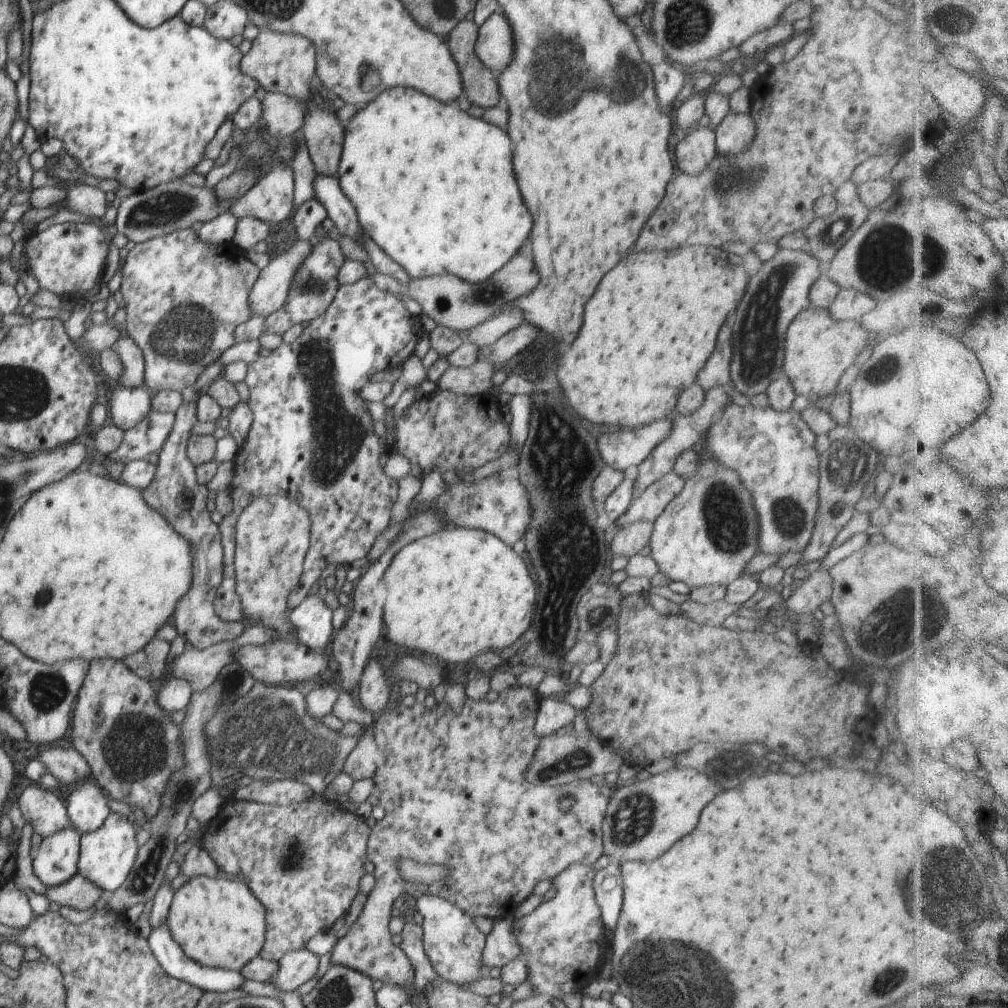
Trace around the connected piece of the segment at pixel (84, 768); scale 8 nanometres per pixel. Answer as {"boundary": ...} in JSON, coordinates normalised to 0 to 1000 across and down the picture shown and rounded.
{"boundary":[[[73,741],[65,744],[50,742],[41,746],[37,753],[45,758],[48,770],[53,770],[62,778],[90,773],[87,755]]]}

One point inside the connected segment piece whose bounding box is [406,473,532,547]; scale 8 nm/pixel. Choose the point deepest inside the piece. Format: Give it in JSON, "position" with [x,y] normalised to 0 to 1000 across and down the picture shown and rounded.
{"position":[495,500]}

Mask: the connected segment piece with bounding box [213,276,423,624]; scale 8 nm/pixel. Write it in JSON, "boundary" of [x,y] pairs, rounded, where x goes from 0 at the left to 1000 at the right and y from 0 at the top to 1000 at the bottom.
{"boundary":[[[363,274],[348,283],[337,283],[334,288],[331,298],[328,303],[315,315],[310,316],[304,321],[300,331],[292,337],[292,339],[280,340],[274,347],[271,347],[266,353],[257,353],[245,362],[245,372],[242,377],[247,385],[246,402],[251,411],[251,418],[248,429],[244,434],[243,438],[235,446],[231,456],[232,471],[227,483],[227,491],[230,494],[231,506],[224,511],[216,520],[219,528],[219,539],[222,549],[222,565],[221,574],[219,575],[217,584],[215,585],[213,595],[211,597],[214,609],[222,616],[230,619],[245,618],[244,611],[239,602],[239,595],[234,587],[234,570],[231,561],[233,553],[233,520],[236,516],[236,511],[250,498],[254,493],[264,493],[266,491],[280,491],[294,497],[300,504],[306,507],[309,518],[309,531],[307,534],[307,545],[303,550],[301,558],[301,566],[294,583],[285,591],[285,601],[288,606],[291,606],[305,591],[308,583],[312,581],[313,575],[319,571],[319,567],[327,562],[333,560],[345,559],[352,561],[357,555],[363,554],[365,547],[368,545],[372,534],[386,521],[388,509],[392,506],[391,499],[395,490],[395,478],[385,474],[380,469],[380,464],[377,462],[376,454],[378,450],[383,448],[383,441],[377,438],[377,434],[370,427],[371,417],[366,413],[365,402],[355,393],[355,388],[365,379],[367,374],[371,373],[375,368],[382,368],[389,364],[399,364],[400,360],[411,350],[411,345],[418,335],[420,321],[417,314],[407,313],[407,310],[402,305],[402,300],[399,299],[390,291],[378,288],[371,281],[368,274]]]}

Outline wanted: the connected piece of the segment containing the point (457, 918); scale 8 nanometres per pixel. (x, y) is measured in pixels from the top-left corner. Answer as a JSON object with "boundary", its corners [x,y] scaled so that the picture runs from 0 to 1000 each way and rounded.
{"boundary":[[[423,887],[414,891],[413,905],[420,909],[420,941],[433,966],[456,978],[476,971],[481,927],[470,918],[468,908],[442,892]]]}

